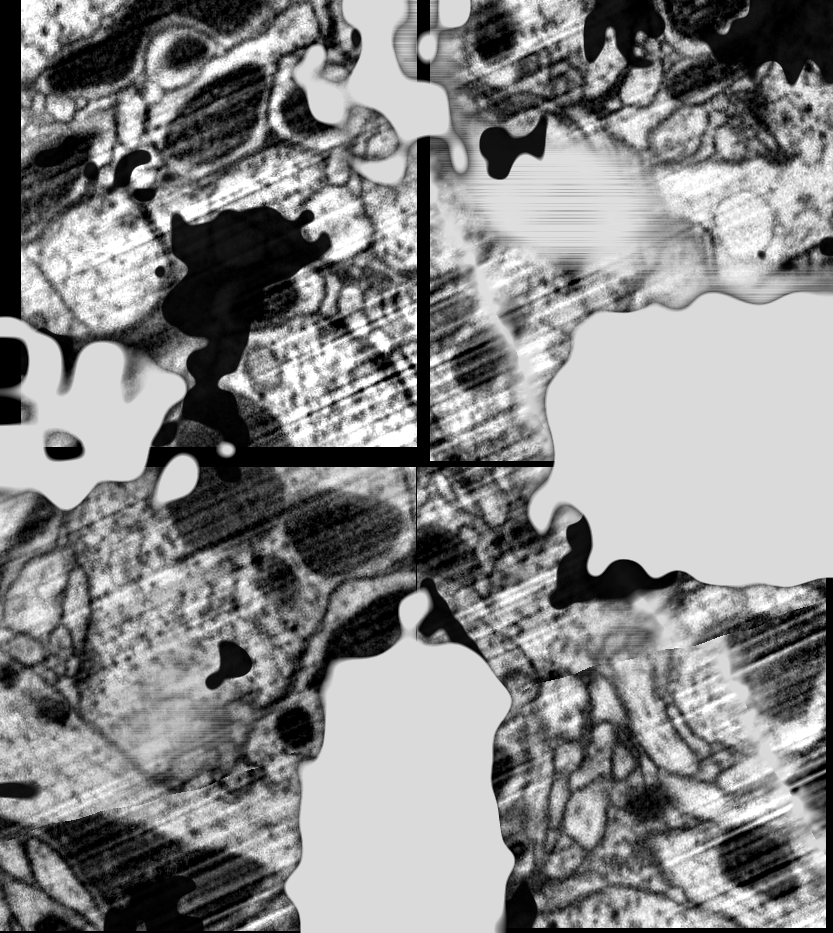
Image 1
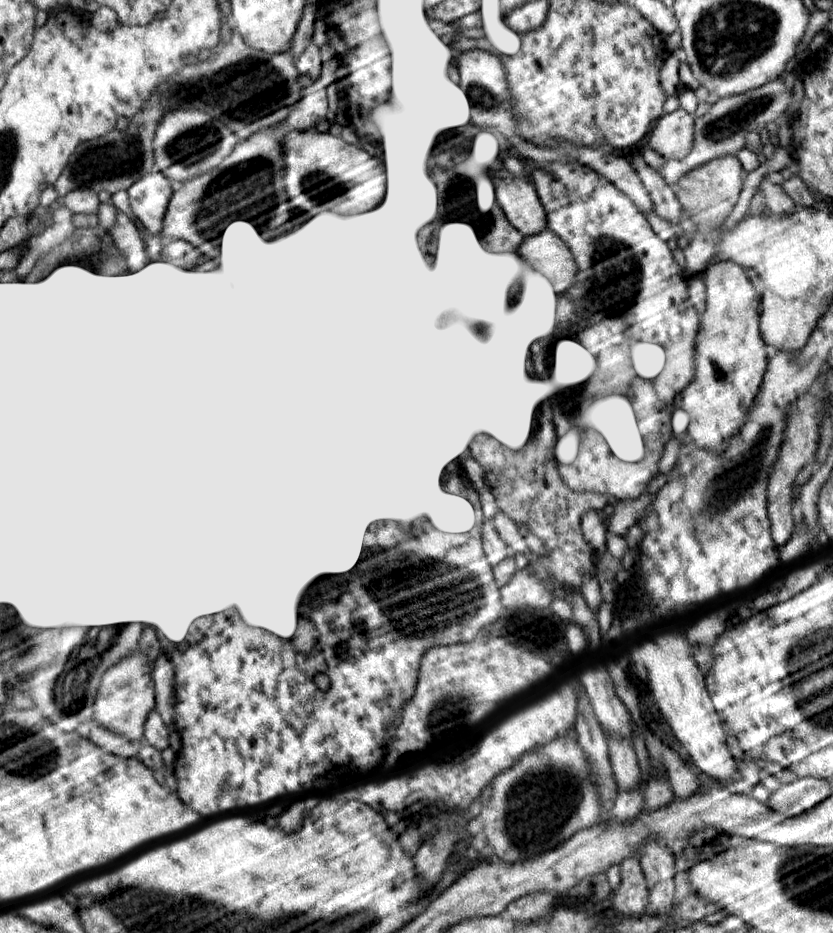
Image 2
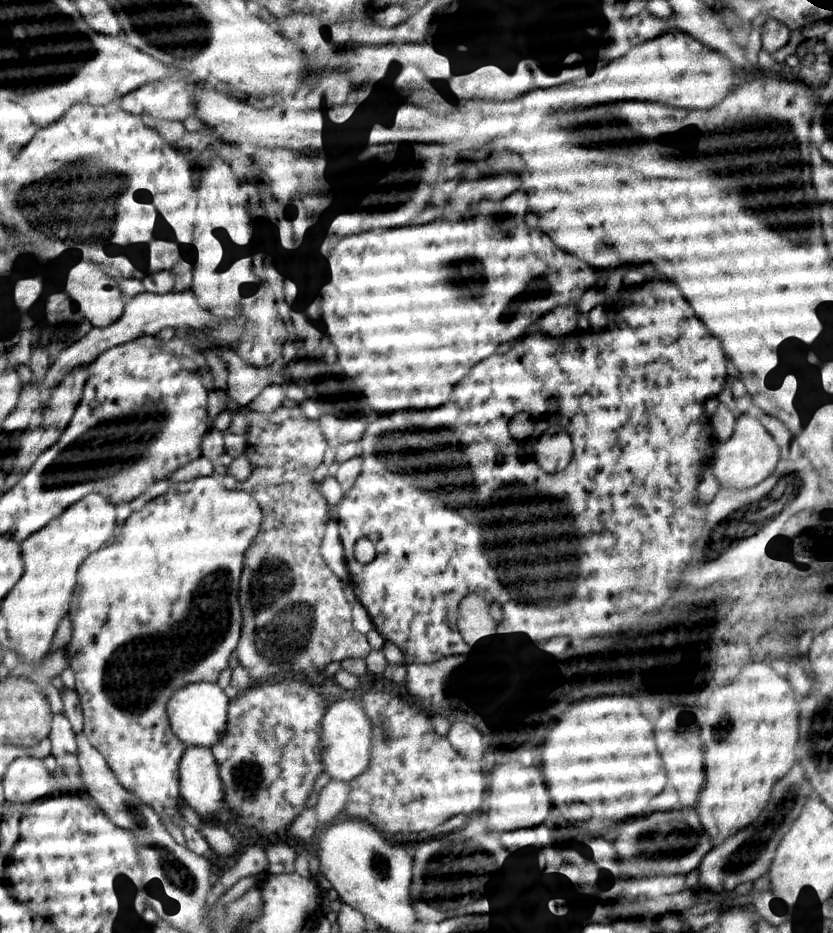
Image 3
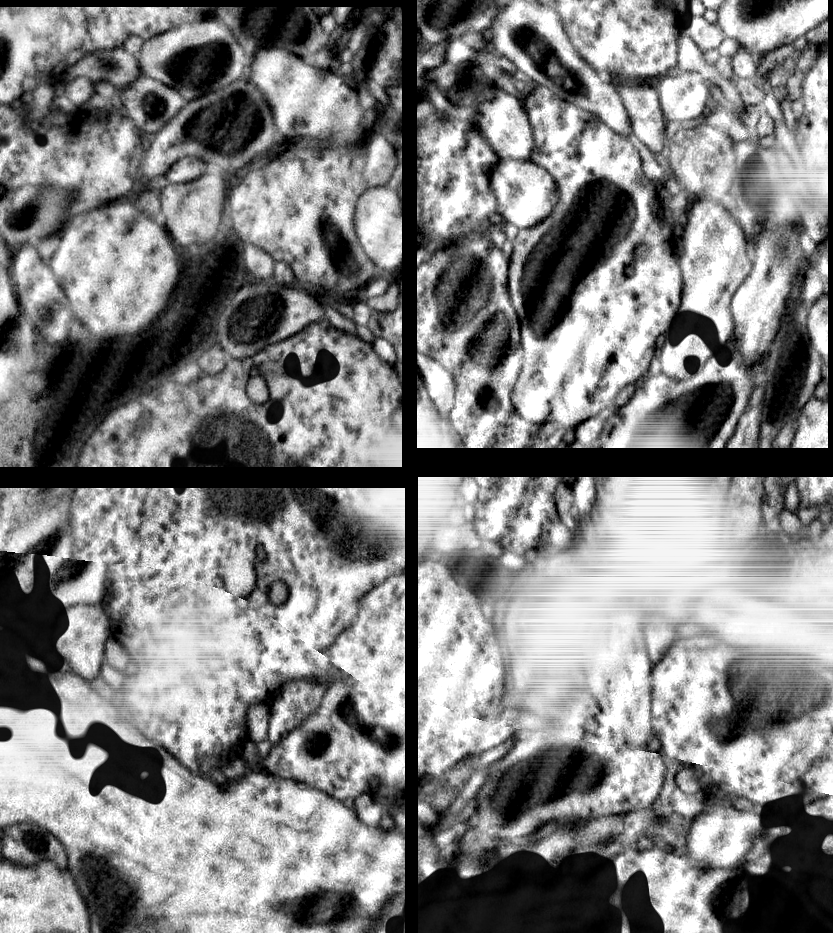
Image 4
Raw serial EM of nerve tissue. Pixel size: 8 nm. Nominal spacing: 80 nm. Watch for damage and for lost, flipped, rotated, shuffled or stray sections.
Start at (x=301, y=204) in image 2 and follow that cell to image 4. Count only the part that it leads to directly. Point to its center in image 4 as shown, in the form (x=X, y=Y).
(x=308, y=102)

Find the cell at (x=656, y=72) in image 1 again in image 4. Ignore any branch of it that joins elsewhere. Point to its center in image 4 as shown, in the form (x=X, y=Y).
(x=684, y=96)

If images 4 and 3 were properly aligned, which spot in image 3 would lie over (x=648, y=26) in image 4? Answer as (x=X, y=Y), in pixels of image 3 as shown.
(x=47, y=853)

